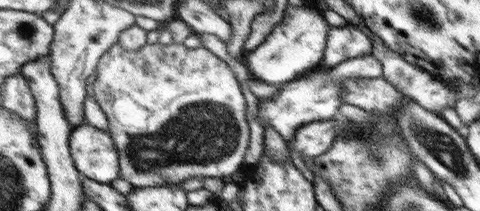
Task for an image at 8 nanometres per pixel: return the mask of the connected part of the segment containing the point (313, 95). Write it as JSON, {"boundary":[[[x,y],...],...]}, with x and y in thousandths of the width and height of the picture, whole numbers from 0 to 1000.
{"boundary":[[[777,251],[758,270],[723,280],[690,322],[685,346],[648,336],[642,355],[594,393],[573,455],[554,479],[540,474],[535,559],[550,611],[554,592],[565,592],[583,640],[590,640],[598,678],[604,678],[619,621],[642,583],[706,555],[704,517],[717,493],[710,436],[713,379],[721,370],[796,370],[800,341],[798,299]]]}

